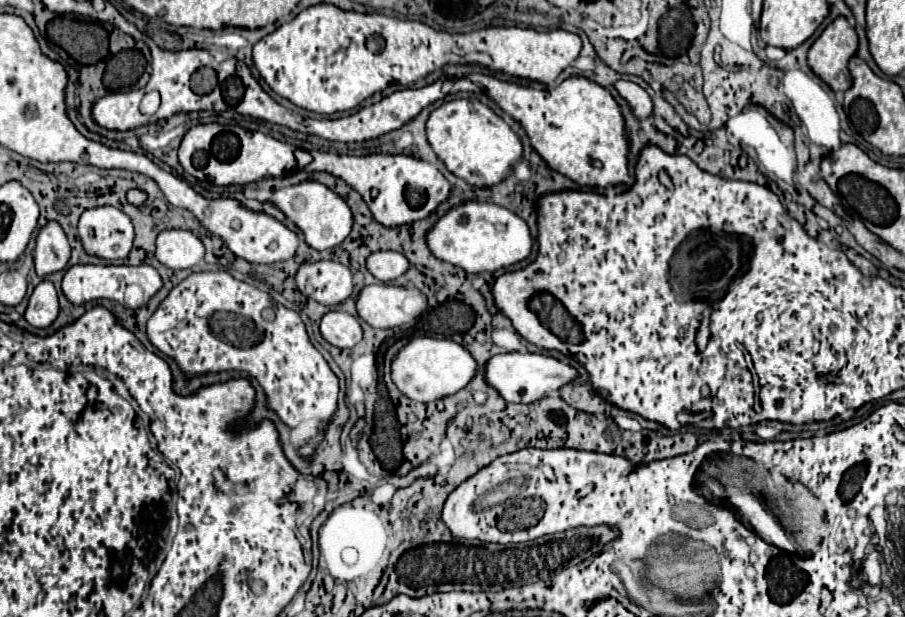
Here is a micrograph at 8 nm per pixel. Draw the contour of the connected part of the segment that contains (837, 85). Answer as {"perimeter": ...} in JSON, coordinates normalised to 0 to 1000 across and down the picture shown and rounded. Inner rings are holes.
{"perimeter":[[[926,26],[917,36],[902,68],[893,81],[893,104],[902,123],[906,123],[922,149],[933,149],[939,143],[937,94],[948,81],[948,58],[941,39]]]}

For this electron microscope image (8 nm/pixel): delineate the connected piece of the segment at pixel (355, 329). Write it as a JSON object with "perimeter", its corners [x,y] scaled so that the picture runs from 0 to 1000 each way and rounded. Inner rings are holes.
{"perimeter":[[[365,502],[356,512],[354,541],[360,554],[373,564],[389,564],[400,551],[400,532],[396,519],[378,502]]]}

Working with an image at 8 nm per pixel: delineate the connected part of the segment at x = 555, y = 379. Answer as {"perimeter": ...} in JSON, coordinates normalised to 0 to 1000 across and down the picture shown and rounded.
{"perimeter":[[[564,571],[564,574],[548,574],[535,590],[535,616],[544,626],[559,652],[577,652],[586,655],[597,642],[614,635],[623,622],[636,613],[636,600],[625,587],[612,583],[601,574],[588,571]]]}

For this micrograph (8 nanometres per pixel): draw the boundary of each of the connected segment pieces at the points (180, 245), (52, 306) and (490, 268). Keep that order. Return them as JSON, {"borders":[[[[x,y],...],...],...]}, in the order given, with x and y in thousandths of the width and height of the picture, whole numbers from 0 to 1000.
{"borders":[[[[179,373],[172,386],[172,418],[186,434],[212,434],[225,418],[225,395],[210,373]]],[[[46,454],[31,483],[27,515],[31,519],[31,525],[40,532],[51,532],[62,519],[62,512],[64,512],[64,480],[60,460]]],[[[528,324],[510,327],[491,344],[482,357],[482,363],[473,373],[471,395],[482,418],[508,431],[519,444],[548,441],[552,434],[566,431],[583,418],[588,405],[586,373],[575,350],[550,331],[528,327]]]]}

